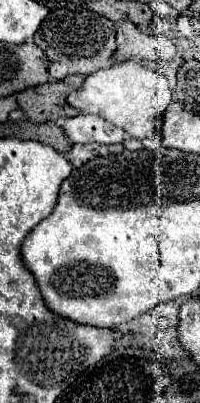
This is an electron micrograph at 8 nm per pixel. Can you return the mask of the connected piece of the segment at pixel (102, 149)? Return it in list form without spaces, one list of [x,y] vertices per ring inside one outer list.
[[[86,143],[86,145],[72,145],[72,149],[68,151],[70,159],[78,159],[82,163],[90,161],[100,155],[116,155],[122,153],[124,145],[100,145],[100,143]]]

